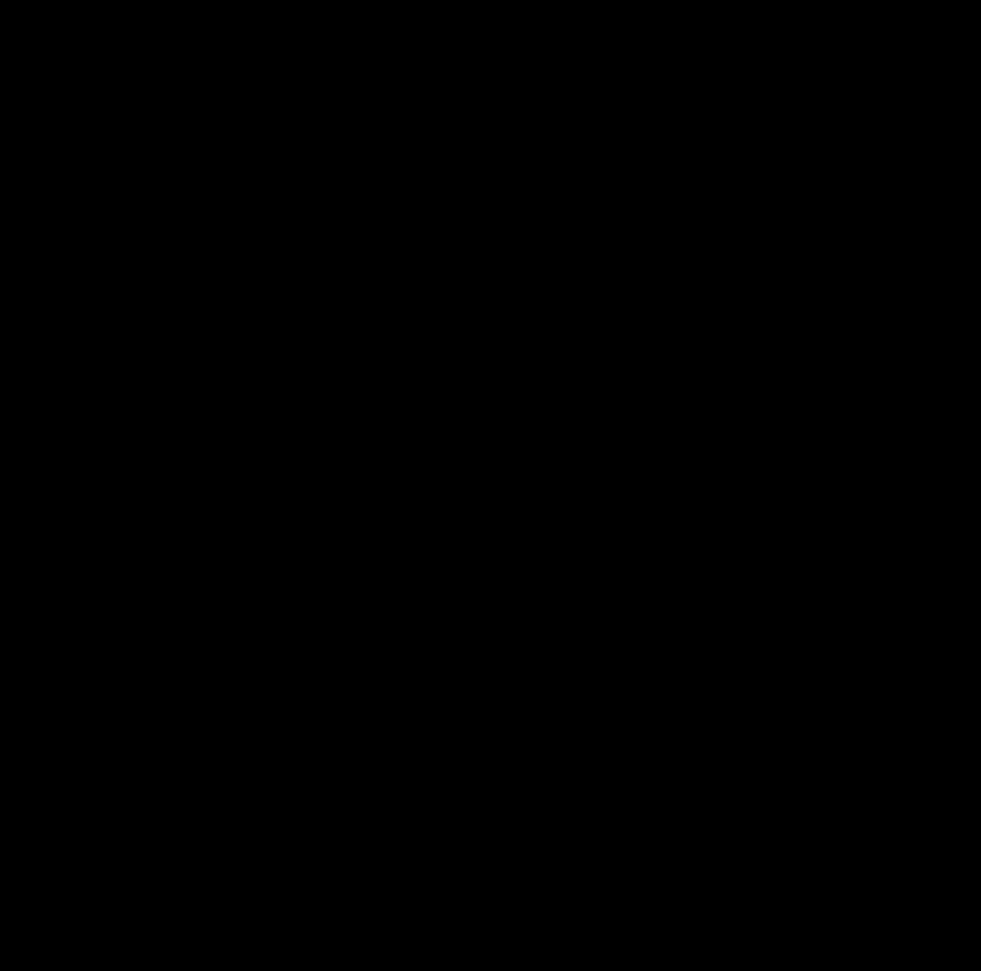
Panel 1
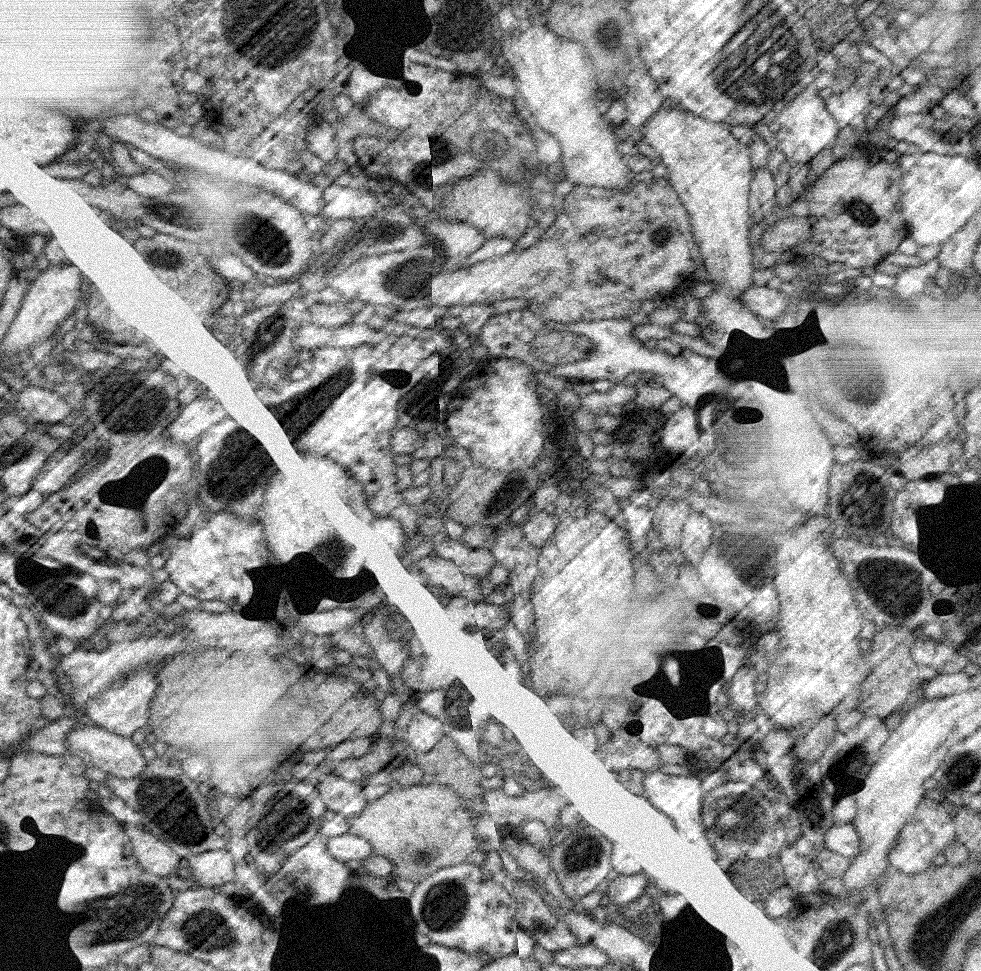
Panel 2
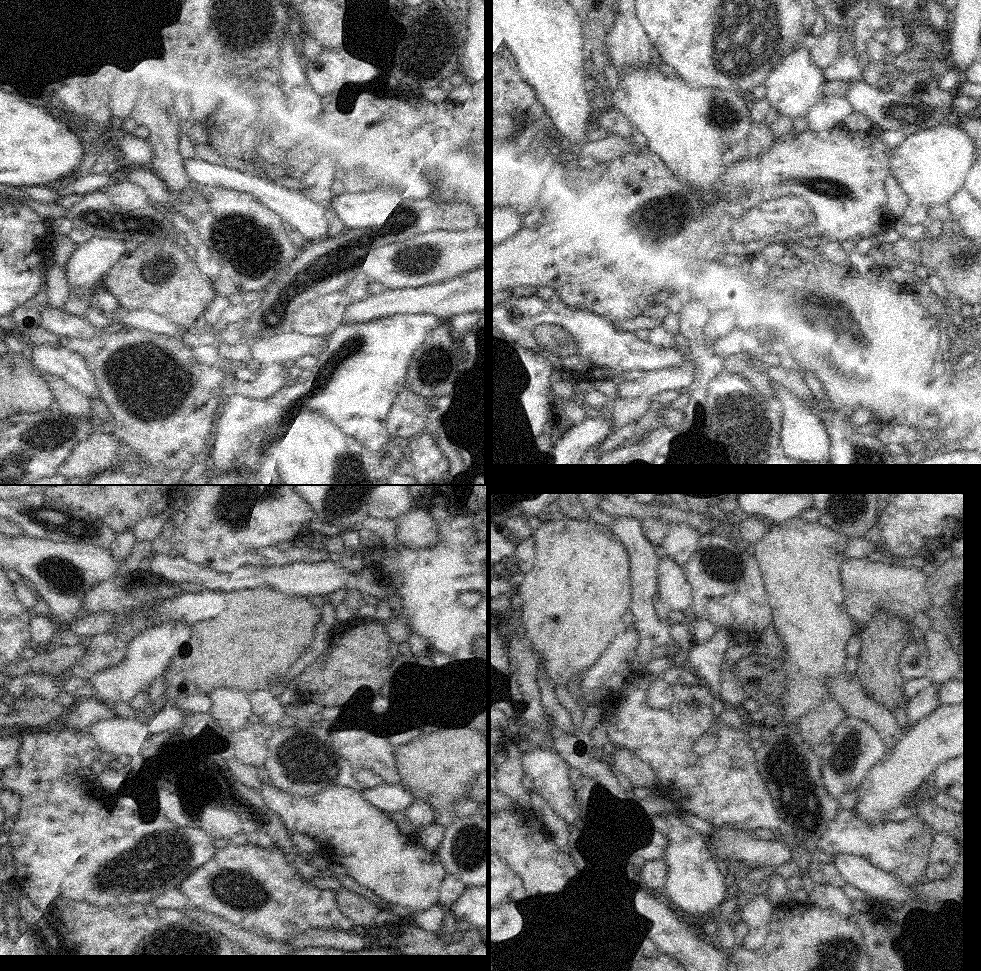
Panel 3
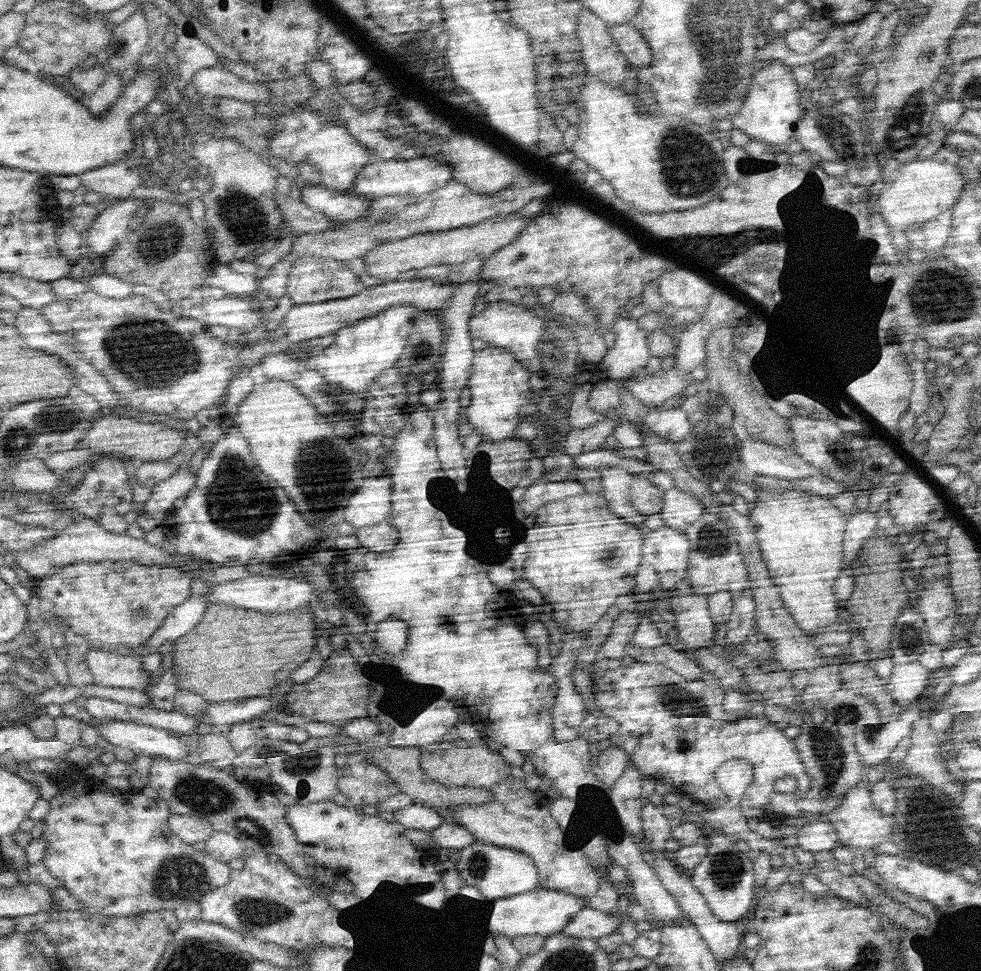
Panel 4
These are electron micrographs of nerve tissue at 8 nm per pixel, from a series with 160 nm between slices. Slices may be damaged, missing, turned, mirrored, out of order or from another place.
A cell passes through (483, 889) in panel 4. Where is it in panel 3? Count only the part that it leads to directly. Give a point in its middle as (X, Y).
(476, 849)

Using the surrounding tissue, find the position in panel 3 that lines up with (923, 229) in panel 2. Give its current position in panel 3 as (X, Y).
(912, 214)

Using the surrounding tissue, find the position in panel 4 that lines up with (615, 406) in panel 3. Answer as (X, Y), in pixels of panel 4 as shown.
(591, 426)

